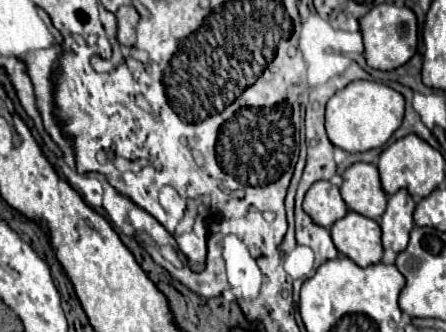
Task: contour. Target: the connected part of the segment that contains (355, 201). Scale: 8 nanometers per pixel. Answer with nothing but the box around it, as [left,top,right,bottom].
[340,163,388,221]

